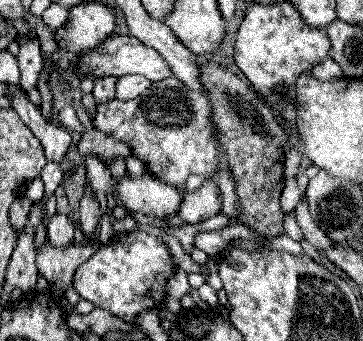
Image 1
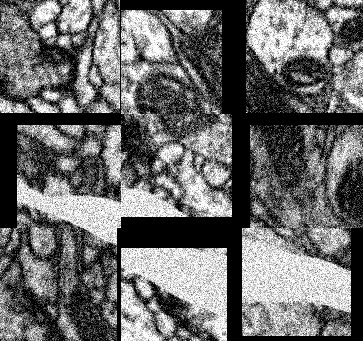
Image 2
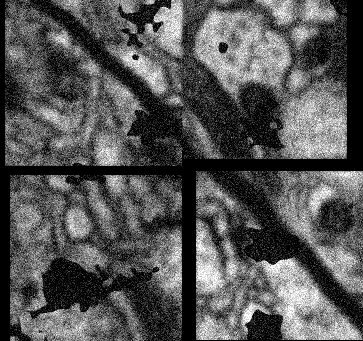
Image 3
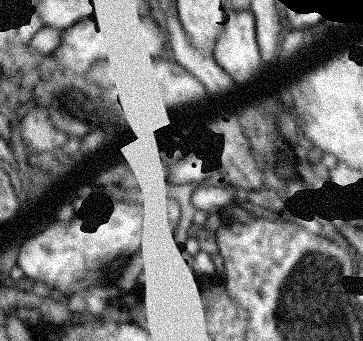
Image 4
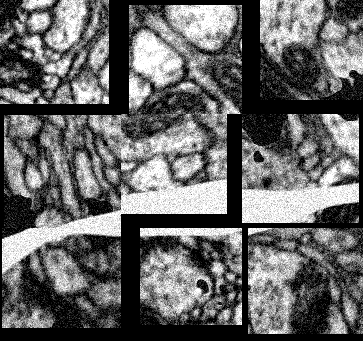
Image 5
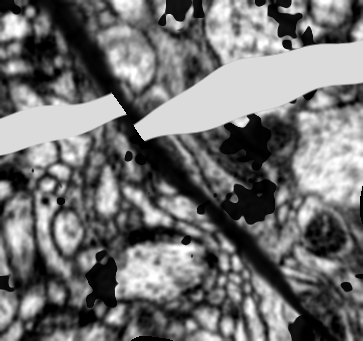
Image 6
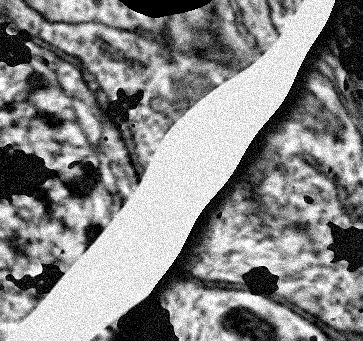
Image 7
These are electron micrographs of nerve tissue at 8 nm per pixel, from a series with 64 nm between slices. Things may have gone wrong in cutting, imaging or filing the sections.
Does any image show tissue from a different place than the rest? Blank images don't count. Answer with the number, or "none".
7

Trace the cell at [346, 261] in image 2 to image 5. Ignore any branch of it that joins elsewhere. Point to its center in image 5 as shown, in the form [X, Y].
[355, 261]

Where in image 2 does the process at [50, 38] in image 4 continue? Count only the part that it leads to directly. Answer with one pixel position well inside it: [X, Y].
[47, 11]

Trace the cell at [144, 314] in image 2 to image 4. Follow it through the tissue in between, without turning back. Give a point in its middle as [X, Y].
[87, 252]

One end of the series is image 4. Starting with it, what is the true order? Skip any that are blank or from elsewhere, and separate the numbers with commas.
4, 1, 6, 5, 3, 2

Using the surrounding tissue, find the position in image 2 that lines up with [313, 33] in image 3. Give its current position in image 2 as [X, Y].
[351, 14]

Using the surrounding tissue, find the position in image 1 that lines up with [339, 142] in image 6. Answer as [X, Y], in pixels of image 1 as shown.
[347, 119]

